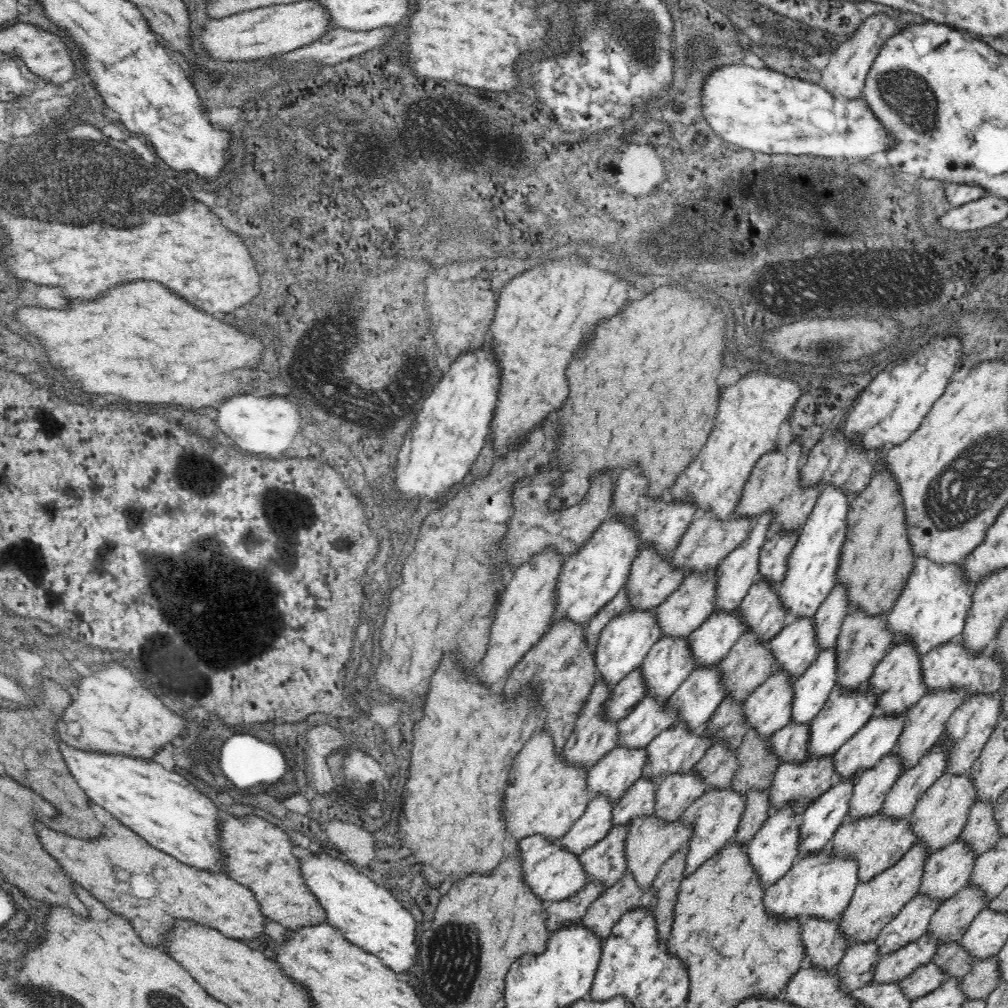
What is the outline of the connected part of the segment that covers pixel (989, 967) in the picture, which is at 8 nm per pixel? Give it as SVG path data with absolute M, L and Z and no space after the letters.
M998 954L988 956L988 958L978 958L974 968L962 978L962 988L966 992L968 1000L986 1000L990 992L998 988L1002 982L1002 972L1000 972L1000 960Z

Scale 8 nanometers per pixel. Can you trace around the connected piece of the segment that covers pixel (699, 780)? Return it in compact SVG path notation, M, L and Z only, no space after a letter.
M696 766L682 772L668 772L658 780L656 794L656 812L666 816L668 820L682 818L688 806L708 788L702 774L698 774Z

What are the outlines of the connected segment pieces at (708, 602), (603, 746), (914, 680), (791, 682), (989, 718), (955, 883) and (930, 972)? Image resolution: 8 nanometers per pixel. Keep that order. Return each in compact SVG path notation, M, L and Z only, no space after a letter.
M720 564L714 568L704 568L704 570L690 570L680 588L672 592L660 606L658 606L658 626L662 630L662 636L672 636L672 638L688 638L694 630L700 628L704 620L708 620L714 610L716 610L716 588L718 588L718 570Z
M600 674L598 680L594 682L592 690L584 698L584 702L580 706L580 714L576 718L576 726L574 726L570 738L568 738L568 744L562 750L564 756L570 762L584 762L590 768L592 764L596 764L596 760L600 756L604 756L608 750L614 750L614 746L618 744L618 740L620 740L620 720L612 720L606 714L606 704L608 704L608 700L612 696L612 690L614 690L614 684L606 682L602 678L602 674Z
M902 638L898 640L888 654L882 658L882 662L876 666L874 676L870 678L870 682L878 688L880 700L878 700L878 712L880 714L900 714L906 708L914 708L918 704L918 700L928 692L928 684L926 678L922 674L922 656L918 646L914 644L912 638Z
M774 666L774 672L770 678L766 678L744 702L744 714L746 720L758 728L764 738L772 738L778 730L782 730L792 720L792 704L796 696L796 674L788 674L784 666Z
M1002 690L970 694L960 704L960 708L954 710L954 714L952 714L952 718L948 720L948 726L946 726L946 734L950 738L956 738L956 744L952 744L952 756L950 756L950 762L948 762L948 770L956 772L956 774L970 772L974 762L984 752L984 746L988 744L990 736L996 732L1002 718L1004 718L1004 692Z
M958 836L956 840L938 848L924 866L922 890L932 898L950 900L956 892L970 882L972 872L976 870L978 854L972 848L972 842Z
M930 960L926 964L918 966L916 970L912 970L910 974L906 974L906 978L902 978L900 986L902 986L904 994L914 1002L916 998L938 988L946 980L946 974L948 972L936 960Z

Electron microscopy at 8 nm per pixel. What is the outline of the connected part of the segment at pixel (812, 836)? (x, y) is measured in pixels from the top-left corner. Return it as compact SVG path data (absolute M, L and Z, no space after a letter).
M858 772L852 776L838 776L838 782L832 784L824 794L810 802L802 812L802 848L800 854L816 852L824 846L830 846L838 826L850 814L850 802L854 796L854 786Z

